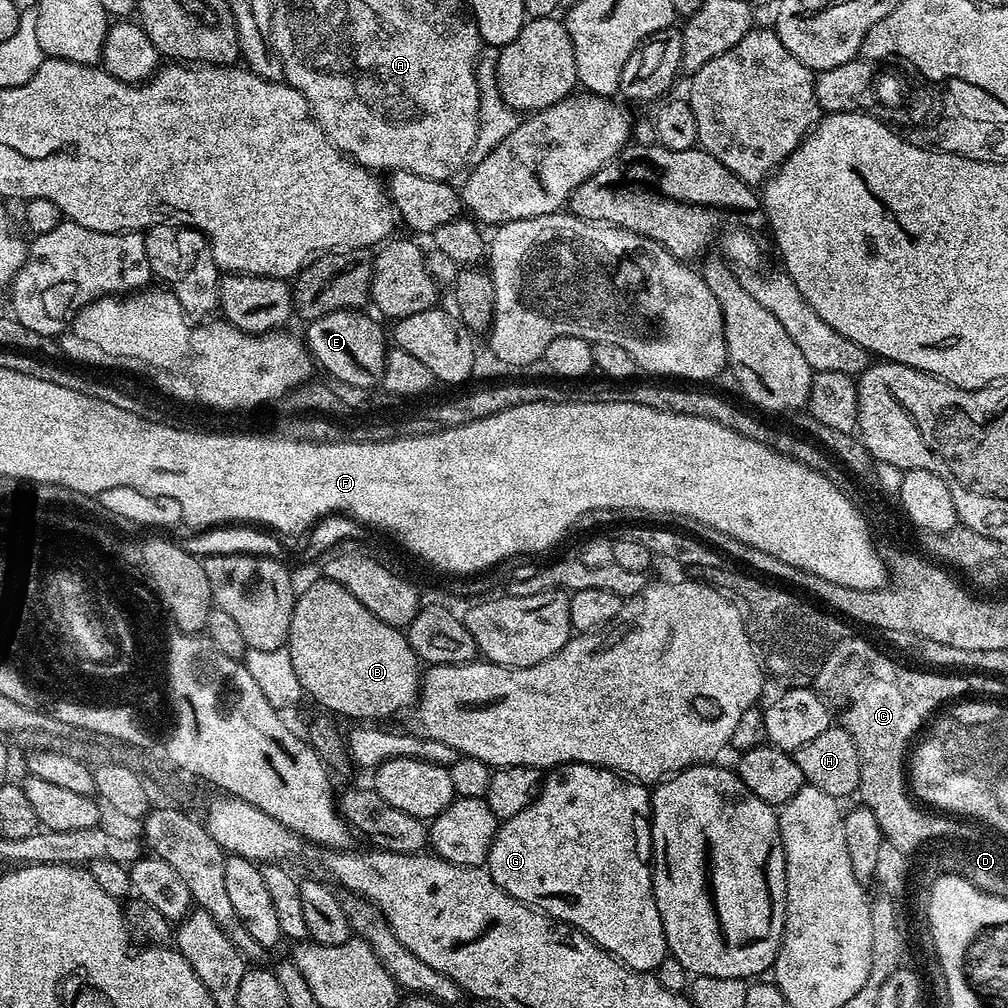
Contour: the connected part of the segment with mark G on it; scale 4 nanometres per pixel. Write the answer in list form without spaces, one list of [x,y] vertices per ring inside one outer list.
[[[562,764],[559,768],[549,771],[543,777],[539,796],[534,803],[526,806],[522,814],[514,814],[514,818],[503,821],[496,829],[496,837],[490,848],[490,854],[486,861],[489,874],[494,882],[506,894],[510,894],[518,902],[528,904],[538,912],[544,912],[554,920],[560,920],[564,924],[571,924],[582,934],[602,946],[610,955],[623,962],[627,968],[633,968],[639,972],[655,973],[657,966],[662,963],[664,957],[669,955],[668,943],[662,930],[662,918],[658,914],[658,906],[654,902],[654,890],[652,889],[652,801],[650,792],[645,785],[629,778],[627,775],[613,772],[611,768],[599,768],[593,764]]]

